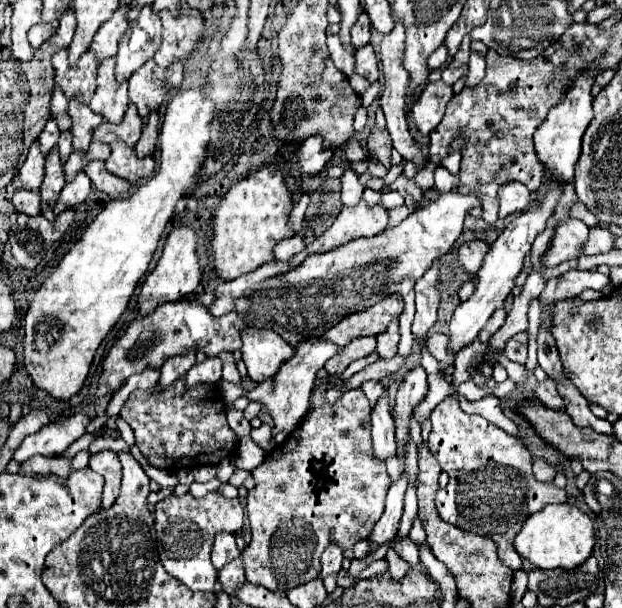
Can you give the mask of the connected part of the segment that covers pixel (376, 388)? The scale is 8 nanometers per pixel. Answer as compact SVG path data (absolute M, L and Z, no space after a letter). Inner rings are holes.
M375 380L365 382L365 384L361 386L361 390L363 390L363 392L365 392L365 396L369 398L371 408L375 408L375 406L377 406L377 400L385 394L385 386L383 386L381 382L375 382Z

